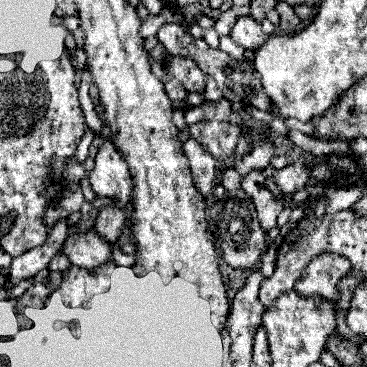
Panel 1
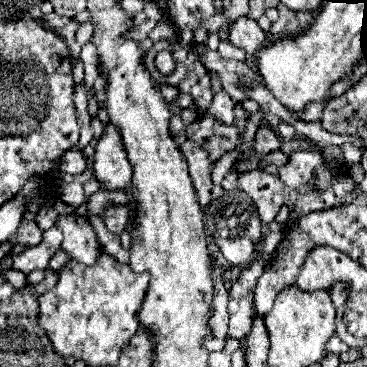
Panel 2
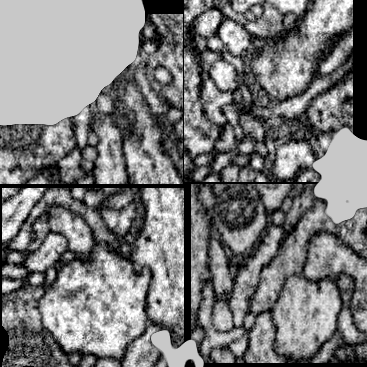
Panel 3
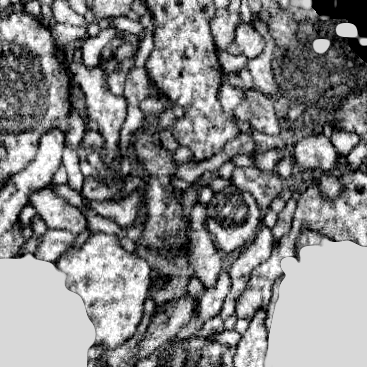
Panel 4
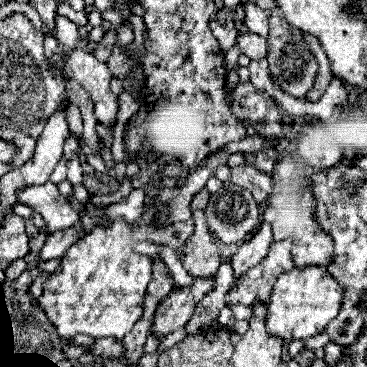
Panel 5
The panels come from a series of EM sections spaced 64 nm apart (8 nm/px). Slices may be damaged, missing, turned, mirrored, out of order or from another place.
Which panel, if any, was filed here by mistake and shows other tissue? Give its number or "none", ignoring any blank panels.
none

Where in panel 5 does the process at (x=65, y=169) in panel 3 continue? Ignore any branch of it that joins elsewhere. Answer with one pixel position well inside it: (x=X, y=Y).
(x=74, y=116)

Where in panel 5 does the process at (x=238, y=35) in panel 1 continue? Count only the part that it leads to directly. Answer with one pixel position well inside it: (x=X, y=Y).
(x=252, y=45)

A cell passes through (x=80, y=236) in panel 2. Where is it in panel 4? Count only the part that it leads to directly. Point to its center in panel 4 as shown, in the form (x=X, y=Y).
(x=57, y=213)

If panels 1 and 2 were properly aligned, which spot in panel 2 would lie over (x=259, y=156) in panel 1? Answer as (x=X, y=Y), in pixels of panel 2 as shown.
(x=259, y=156)

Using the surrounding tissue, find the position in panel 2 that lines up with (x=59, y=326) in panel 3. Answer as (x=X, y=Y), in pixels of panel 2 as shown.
(x=57, y=322)

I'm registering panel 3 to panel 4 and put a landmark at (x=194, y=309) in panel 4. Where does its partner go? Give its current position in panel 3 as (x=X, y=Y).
(x=201, y=305)

